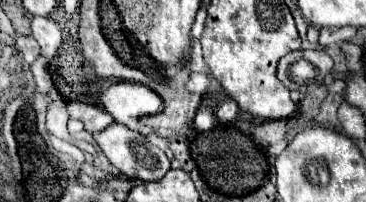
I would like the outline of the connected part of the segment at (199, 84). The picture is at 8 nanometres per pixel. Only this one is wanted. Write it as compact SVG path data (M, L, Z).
M194 73L194 75L190 75L190 79L188 79L188 83L186 83L186 91L188 93L202 93L204 89L206 89L206 85L208 85L208 75L206 73Z

